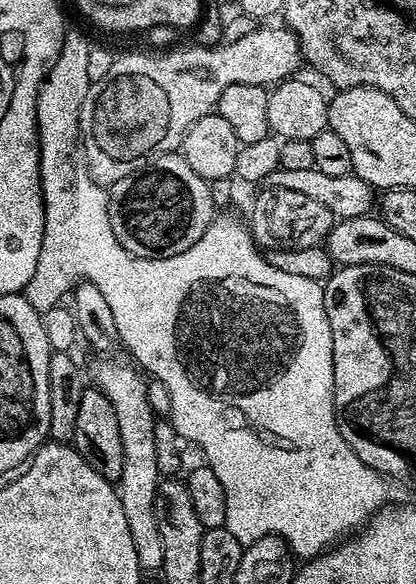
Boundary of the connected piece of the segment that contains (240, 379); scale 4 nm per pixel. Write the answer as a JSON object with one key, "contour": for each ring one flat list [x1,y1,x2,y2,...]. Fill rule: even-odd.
{"contour":[[69,32,64,39,64,46,58,55,58,59,50,67,50,71,44,77,43,83,40,84,40,94,36,96,36,122,38,123,38,135,40,136,40,186,42,187,42,195,44,196,44,234,42,235,42,251,38,251,38,267,34,267,34,276,30,279,30,283,24,290,22,290,25,297,28,298,29,303,36,309,41,311,48,308,50,298,48,298,48,281,52,285,57,285,60,289,65,291,71,290,73,286,79,281,89,281,94,283,94,287,98,287,98,291,102,291,102,296,106,298,106,303,110,306,110,312,114,314,114,327,118,327,118,335,120,336,120,345,123,348,128,348,127,356,145,374,157,377,158,380,164,384,164,389,168,392,168,405,172,408,172,415,170,415,170,422,173,427,177,429,186,439,188,443,197,445,198,448,204,449,203,460,214,471,214,475,218,475,218,480,222,483,222,491,226,491,226,519,224,520,224,528,230,531,230,535,234,535,234,539,238,539,238,543,242,546,252,545,258,539,262,539,266,535,274,535,275,537,283,537,285,543,288,545,291,556,296,559,311,559,316,557,319,553,325,552,329,547,335,546,337,543,345,540,349,535,355,534,367,522,368,518,378,509,384,508,389,504,390,497,388,497,388,485,390,486,389,478,384,474,374,471,370,467,366,467,366,463,362,463,362,459,358,459,358,455,354,455,354,451,350,447,350,443,346,443,346,439,342,439,342,431,338,431,338,423,336,422,336,408,334,407,334,339,330,339,330,323,326,319,326,307,324,306,324,286,321,282,314,279,302,279,302,275,290,275,287,271,278,271,278,267,270,264,267,256,258,248,255,241,252,240,252,235,247,224,239,225,236,221,220,221,220,219,213,220,210,227,206,227,206,231,202,235,202,239,198,239,198,243,194,243,194,247,190,247,186,251,182,251,178,255,170,255,169,257,139,257,130,251,126,251,126,247,122,247,122,243,118,243,118,235,114,235,114,227,110,227,110,215,108,214,108,189,105,186,99,185,95,179,88,173,88,167,84,164,84,151,80,139,80,108,86,99,86,91,89,87,88,76,86,75,86,62,90,60,90,42,80,33]]}

